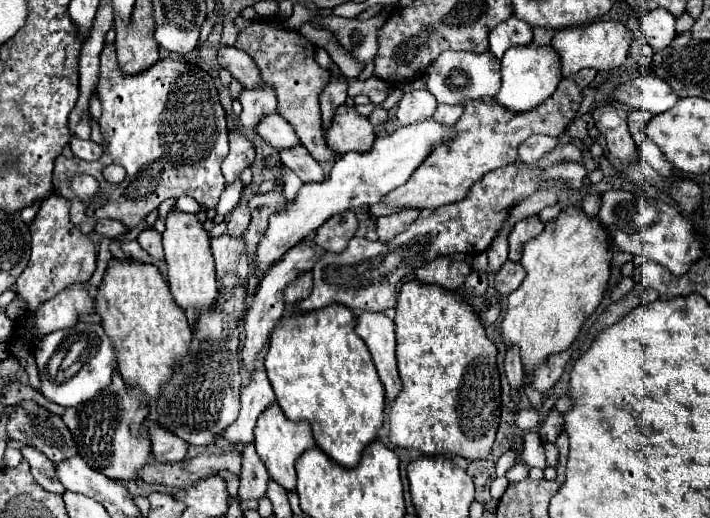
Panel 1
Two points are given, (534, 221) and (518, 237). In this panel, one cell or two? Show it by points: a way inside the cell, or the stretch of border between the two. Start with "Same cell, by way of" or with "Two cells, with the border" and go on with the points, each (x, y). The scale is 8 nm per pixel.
Same cell, by way of (529, 233)

